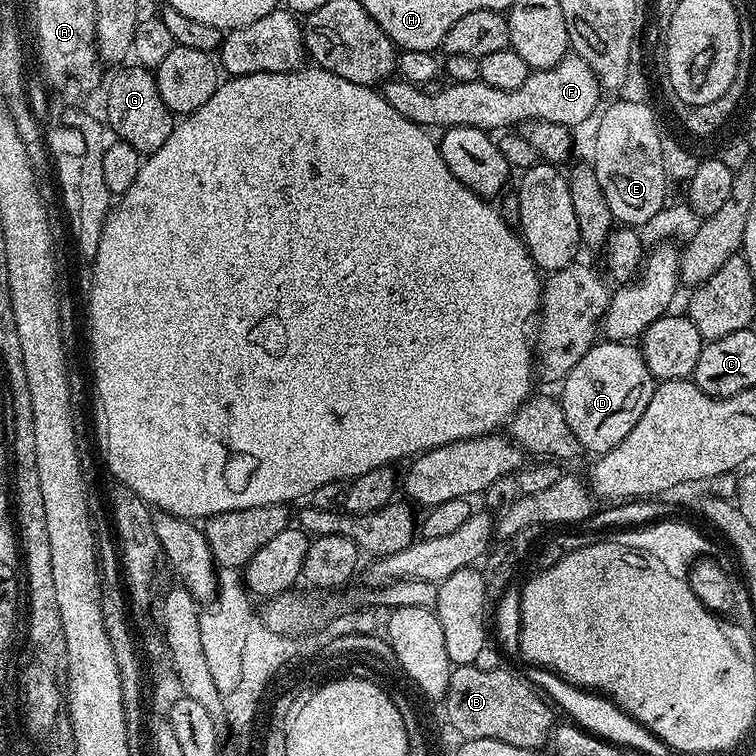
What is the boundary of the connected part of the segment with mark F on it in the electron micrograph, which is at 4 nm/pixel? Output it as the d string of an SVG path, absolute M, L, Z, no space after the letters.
M575 54L565 56L562 62L553 67L531 71L522 86L514 91L500 90L481 80L449 83L442 91L432 95L403 78L385 81L382 86L382 94L390 106L420 127L438 126L437 129L443 130L454 126L474 126L487 132L510 130L526 121L557 122L578 128L595 112L600 102L600 92L602 85L593 68Z

